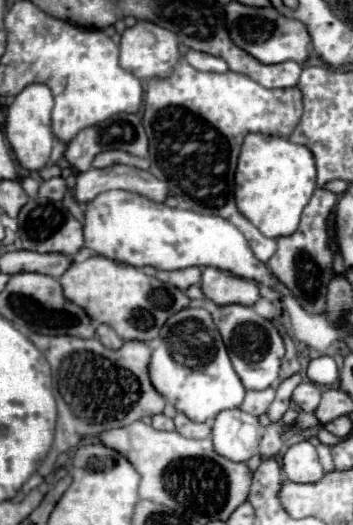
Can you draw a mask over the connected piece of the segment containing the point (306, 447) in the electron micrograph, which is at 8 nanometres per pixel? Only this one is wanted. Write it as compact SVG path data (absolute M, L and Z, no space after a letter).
M310 441L292 445L286 451L282 465L284 465L286 479L292 483L316 483L324 477L316 447Z

